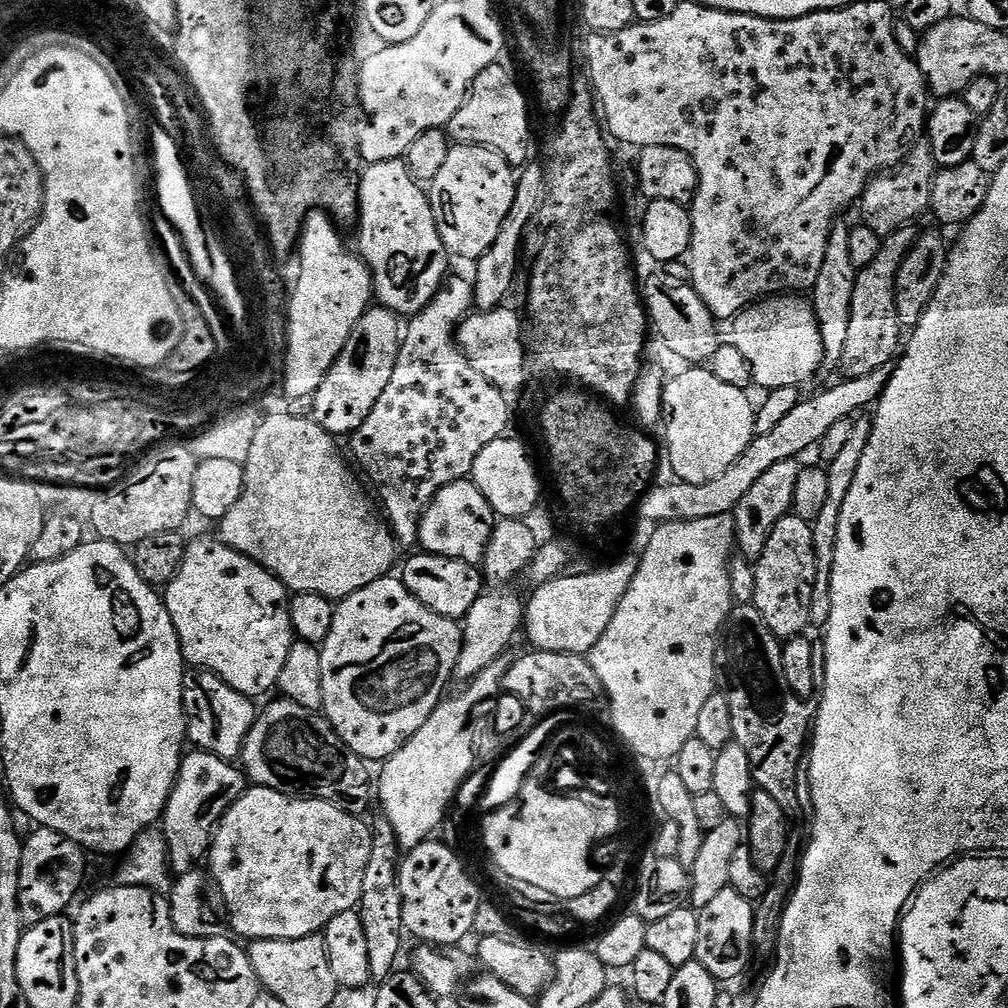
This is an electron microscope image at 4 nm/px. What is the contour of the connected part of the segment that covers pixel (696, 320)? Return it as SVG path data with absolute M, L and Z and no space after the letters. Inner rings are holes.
M652 276L642 284L642 299L651 327L664 339L664 344L680 360L689 360L689 365L700 366L711 361L720 348L721 337L712 336L714 321L710 310L698 298L691 283L679 284L672 276Z

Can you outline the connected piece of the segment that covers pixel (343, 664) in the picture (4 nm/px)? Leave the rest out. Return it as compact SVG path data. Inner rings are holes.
M392 574L383 576L380 580L370 582L370 586L362 586L362 590L358 590L347 596L346 599L339 601L335 605L334 626L330 626L330 634L323 644L319 645L322 654L323 715L332 723L336 737L350 750L354 750L354 754L358 754L365 762L373 762L372 760L383 762L389 756L393 756L419 730L422 722L426 722L426 718L430 718L432 711L440 705L440 701L449 691L448 679L450 681L453 679L458 654L462 650L463 627L457 621L446 618L442 614L434 614L434 610L422 606L422 602L418 602L418 598L414 598L414 594L410 594L410 590L406 590L403 579L396 577L395 580L394 577L395 575Z

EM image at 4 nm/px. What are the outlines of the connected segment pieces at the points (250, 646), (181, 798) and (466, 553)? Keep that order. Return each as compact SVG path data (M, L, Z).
M219 538L213 540L196 540L187 545L184 561L178 570L178 574L171 580L170 583L163 589L162 599L166 610L170 614L170 622L174 622L174 630L178 634L178 642L182 646L182 654L184 655L185 665L191 666L196 670L212 672L218 678L222 678L222 682L226 682L234 690L238 690L243 696L249 698L257 698L263 692L273 691L278 682L278 674L282 674L282 666L286 663L286 654L290 654L290 646L294 642L294 633L292 631L292 623L290 622L290 610L288 609L288 601L290 593L284 587L284 583L277 576L266 571L265 568L255 564L240 552L225 544Z
M192 750L180 761L180 773L176 776L176 784L168 799L168 806L162 817L162 831L169 848L169 862L171 870L176 874L193 871L199 860L207 857L212 838L223 816L228 813L228 807L246 791L246 776L235 763L218 758L209 752Z
M471 479L442 486L420 519L419 547L429 556L441 556L479 565L483 561L498 517Z

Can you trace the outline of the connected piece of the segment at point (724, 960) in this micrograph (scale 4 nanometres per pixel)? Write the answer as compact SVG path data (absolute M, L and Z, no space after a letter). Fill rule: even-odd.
M727 887L722 890L711 902L706 902L704 908L698 912L698 950L696 951L695 963L706 966L706 970L717 982L724 980L736 980L748 968L748 963L754 960L752 935L754 934L754 922L756 913L753 901L742 898L738 890Z

